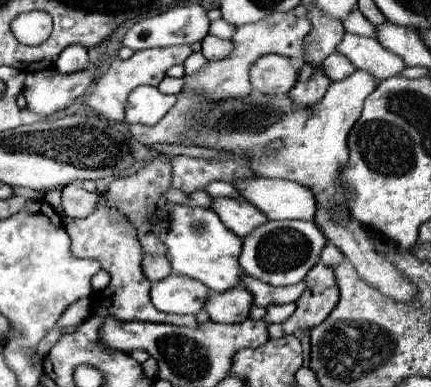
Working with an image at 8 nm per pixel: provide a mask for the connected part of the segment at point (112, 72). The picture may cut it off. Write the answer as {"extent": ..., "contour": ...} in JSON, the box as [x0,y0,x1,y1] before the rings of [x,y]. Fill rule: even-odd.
{"extent":[83,46,191,124],"contour":[[[171,46],[171,48],[149,48],[135,52],[129,60],[115,58],[111,66],[101,74],[101,78],[91,86],[91,90],[83,96],[83,104],[89,108],[91,114],[97,114],[105,118],[107,122],[121,124],[125,122],[125,102],[131,90],[135,90],[141,84],[159,86],[159,82],[165,78],[167,70],[175,64],[183,64],[185,58],[191,54],[189,46]]]}

